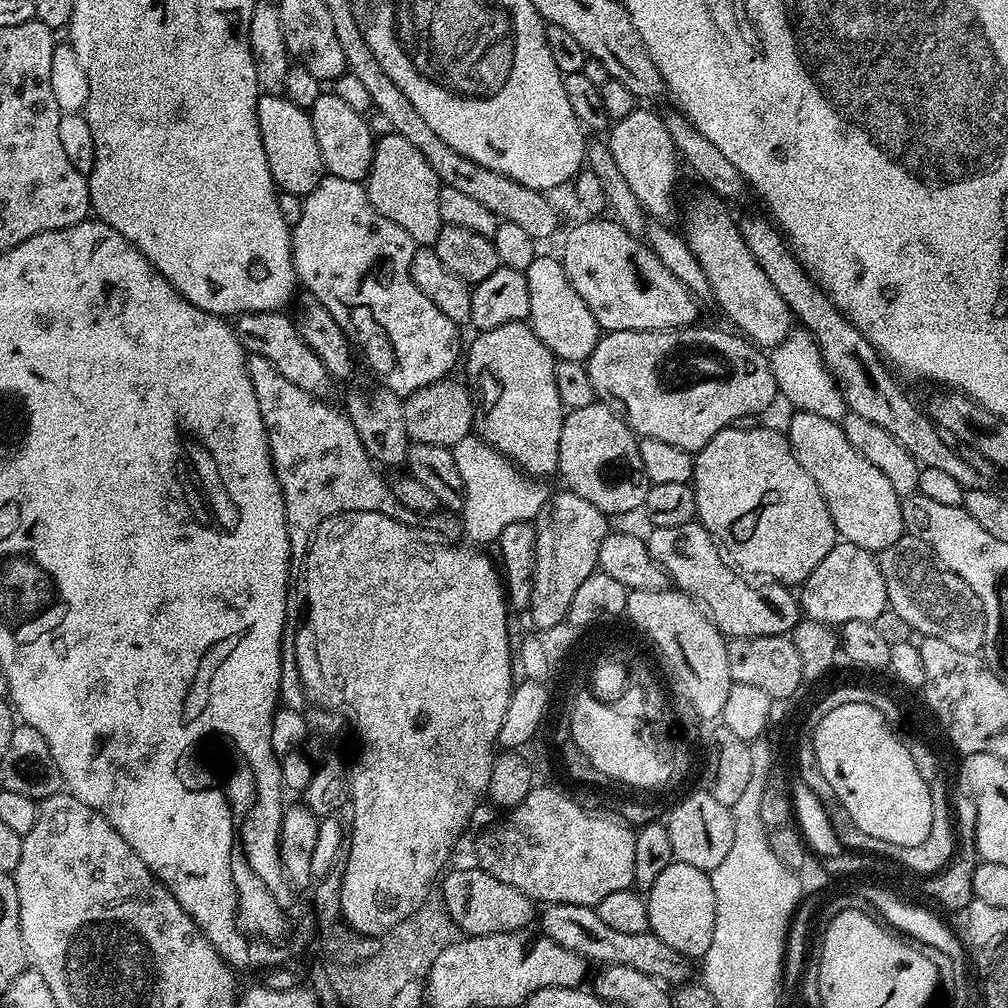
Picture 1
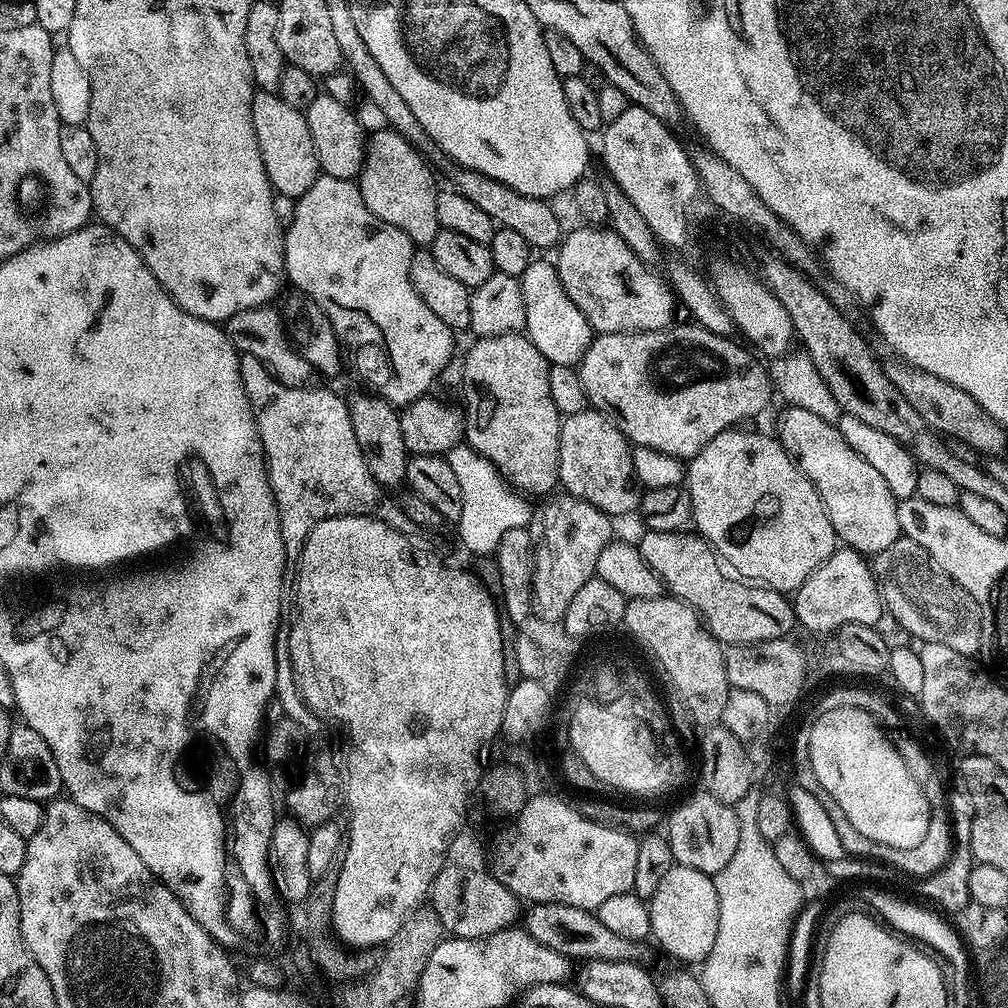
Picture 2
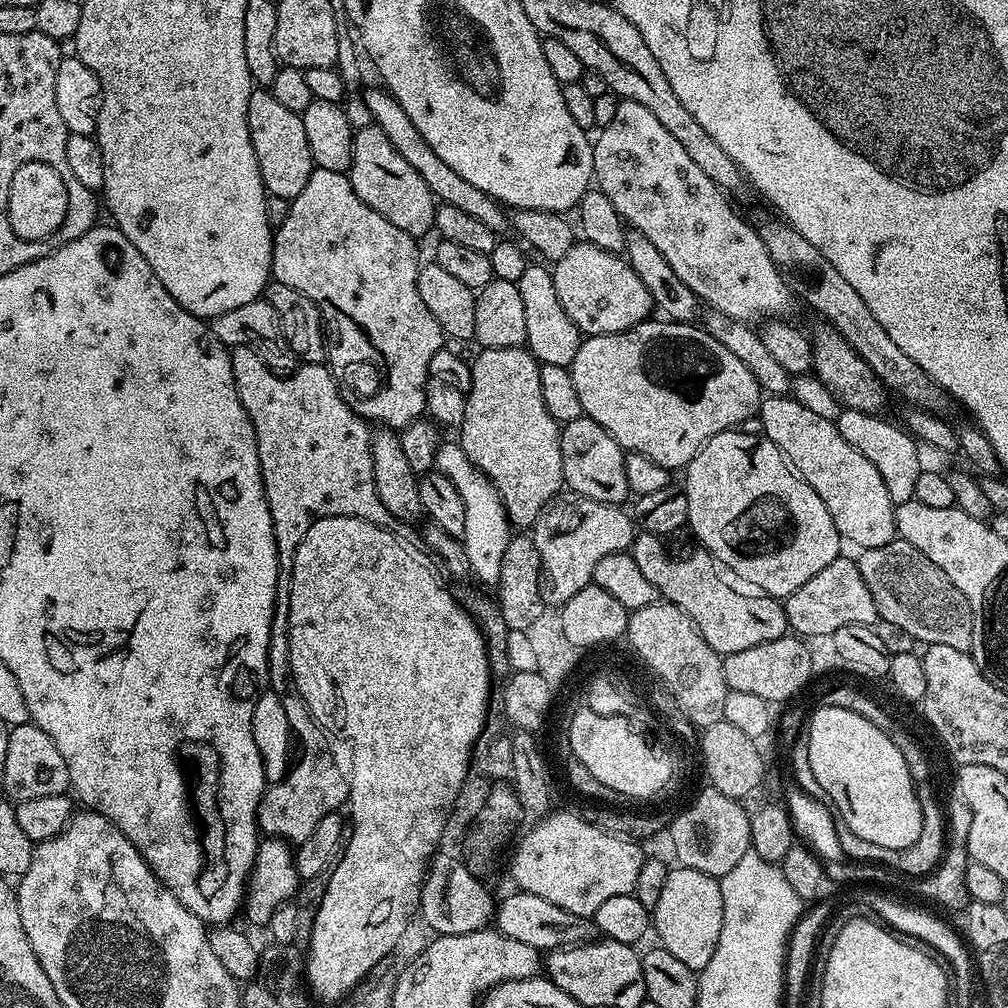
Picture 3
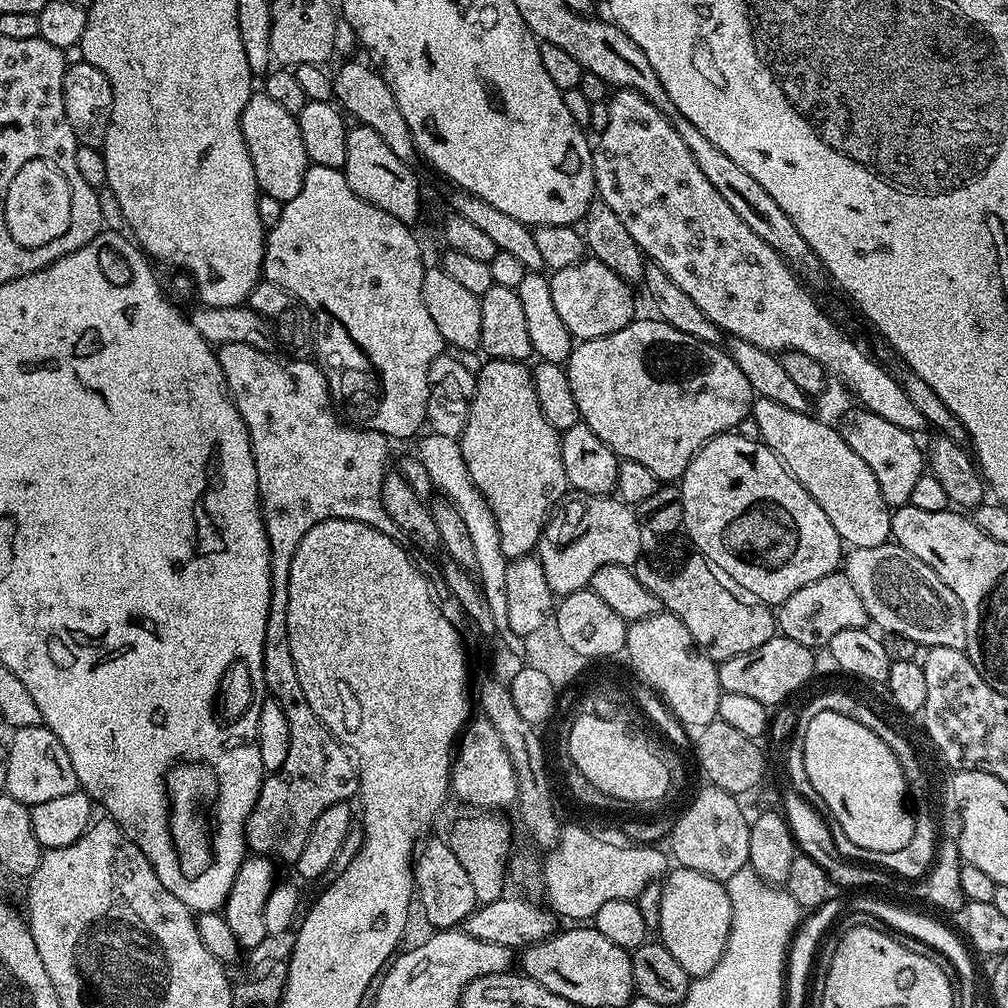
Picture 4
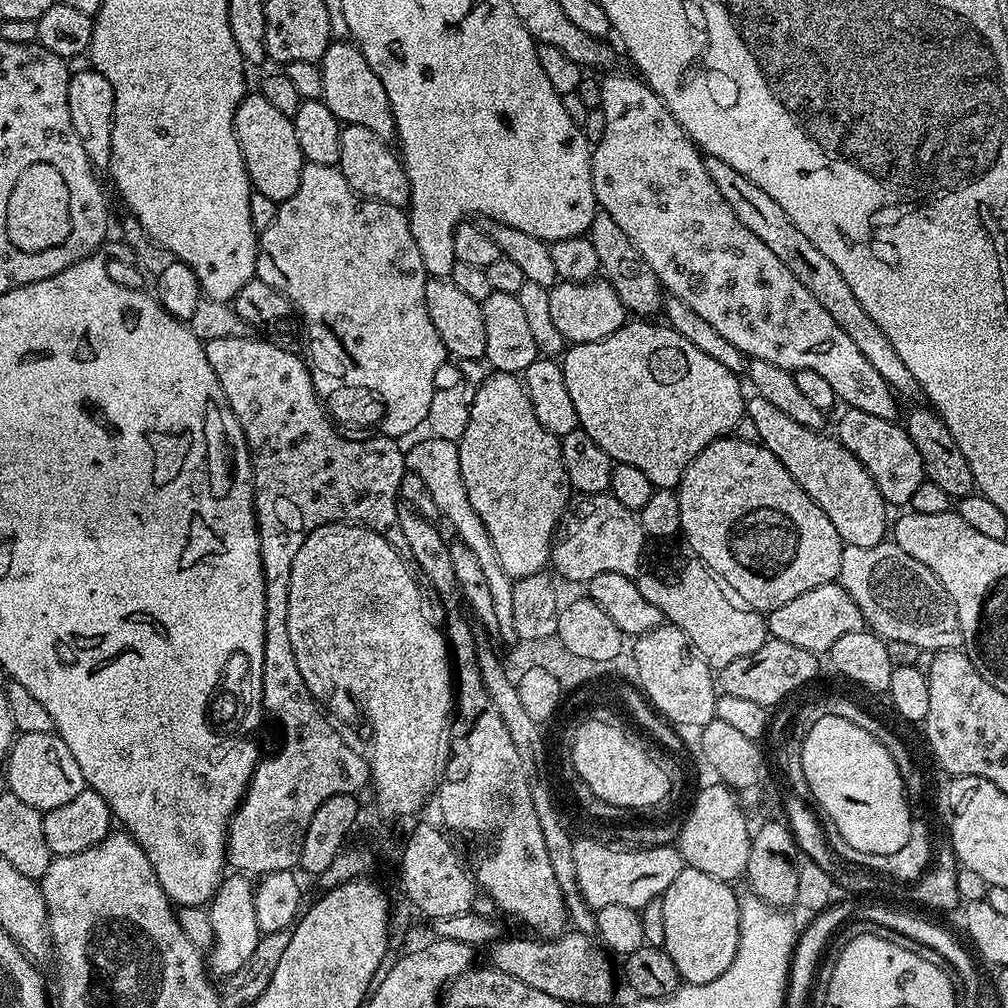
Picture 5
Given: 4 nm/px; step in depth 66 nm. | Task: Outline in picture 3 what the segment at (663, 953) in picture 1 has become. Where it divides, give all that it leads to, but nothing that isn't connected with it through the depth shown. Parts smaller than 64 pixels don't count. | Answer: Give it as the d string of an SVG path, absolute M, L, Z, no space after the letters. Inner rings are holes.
M519 890L512 893L494 908L495 931L506 934L506 938L515 938L518 942L526 942L526 946L534 946L538 950L555 950L570 948L574 944L587 944L597 935L596 925L587 916L570 914L570 910L562 910L562 906L554 906L554 902L546 902L538 898L538 894L530 894Z

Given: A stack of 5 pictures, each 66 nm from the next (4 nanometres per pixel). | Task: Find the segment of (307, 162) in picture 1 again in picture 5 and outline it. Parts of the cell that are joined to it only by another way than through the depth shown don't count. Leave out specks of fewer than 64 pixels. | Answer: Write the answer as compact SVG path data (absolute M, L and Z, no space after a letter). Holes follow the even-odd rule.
M252 90L245 95L234 114L234 130L253 189L277 202L294 195L298 182L302 182L306 161L302 146L298 146L298 134L294 134L292 117L280 113L273 104L266 102L259 90Z

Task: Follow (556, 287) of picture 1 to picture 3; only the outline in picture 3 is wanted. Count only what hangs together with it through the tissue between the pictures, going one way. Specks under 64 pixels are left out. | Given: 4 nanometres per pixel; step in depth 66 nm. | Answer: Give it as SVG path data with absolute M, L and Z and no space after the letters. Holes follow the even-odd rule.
M529 263L522 278L516 281L518 290L522 294L522 307L526 310L526 347L540 364L553 364L568 368L574 354L578 354L582 333L570 320L570 314L562 310L554 294L551 271L543 263L540 264Z

